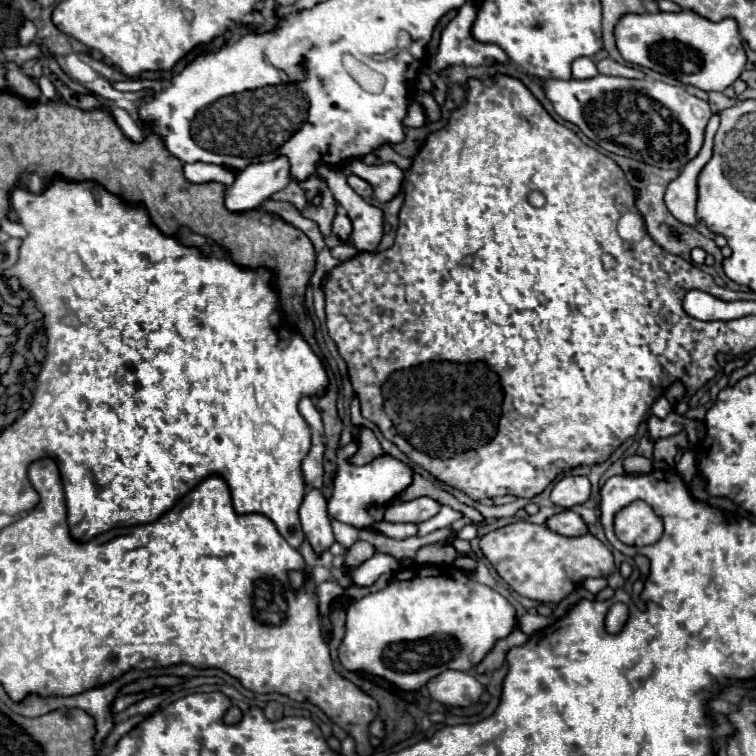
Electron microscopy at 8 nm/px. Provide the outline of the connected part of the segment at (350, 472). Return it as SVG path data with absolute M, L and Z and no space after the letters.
M350 442L348 446L336 450L334 492L332 492L332 498L328 500L328 514L330 518L336 518L352 526L370 526L374 520L368 514L368 508L372 506L386 508L402 490L406 490L412 484L414 470L406 462L390 454L382 454L364 466L354 466L348 462L352 454L356 454L356 442Z

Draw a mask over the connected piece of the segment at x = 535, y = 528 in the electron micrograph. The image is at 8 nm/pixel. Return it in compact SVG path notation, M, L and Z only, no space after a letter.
M514 522L488 532L480 538L480 550L514 592L539 603L556 605L586 578L610 576L614 572L612 552L596 536L568 538L532 522Z

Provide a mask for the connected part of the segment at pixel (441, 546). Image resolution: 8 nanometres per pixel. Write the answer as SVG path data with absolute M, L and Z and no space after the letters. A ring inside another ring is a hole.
M438 542L432 546L424 546L416 554L418 564L428 564L428 566L442 566L442 564L452 564L456 560L458 552L450 542Z

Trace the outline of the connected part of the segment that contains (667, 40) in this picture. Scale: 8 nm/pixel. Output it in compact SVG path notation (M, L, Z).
M694 10L624 14L614 28L614 36L616 48L626 62L650 68L658 74L668 74L682 84L690 84L706 92L722 92L734 84L746 64L742 38L732 18L710 22Z

